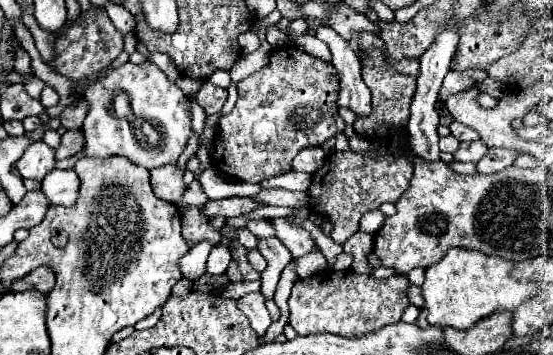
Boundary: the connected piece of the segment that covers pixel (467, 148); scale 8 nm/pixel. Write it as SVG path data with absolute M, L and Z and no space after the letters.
M461 142L459 150L453 154L455 160L459 162L479 162L485 154L487 154L487 146L483 146L483 142Z

